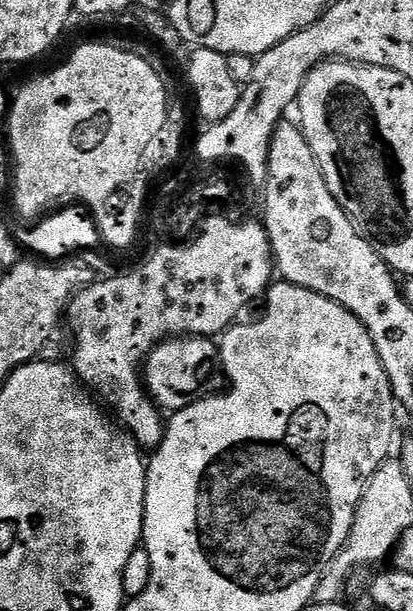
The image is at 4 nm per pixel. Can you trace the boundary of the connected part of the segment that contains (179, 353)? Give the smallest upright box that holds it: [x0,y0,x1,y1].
[143,337,223,413]

